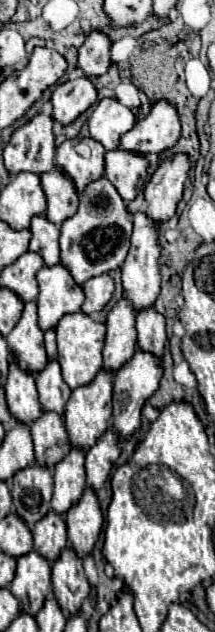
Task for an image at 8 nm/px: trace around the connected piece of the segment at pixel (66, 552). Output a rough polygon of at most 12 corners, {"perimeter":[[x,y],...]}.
{"perimeter":[[65,546],[53,562],[53,594],[75,614],[89,594],[83,558]]}

